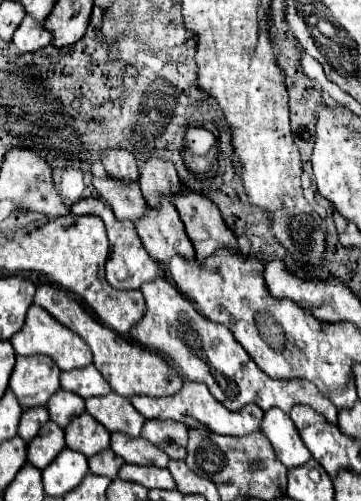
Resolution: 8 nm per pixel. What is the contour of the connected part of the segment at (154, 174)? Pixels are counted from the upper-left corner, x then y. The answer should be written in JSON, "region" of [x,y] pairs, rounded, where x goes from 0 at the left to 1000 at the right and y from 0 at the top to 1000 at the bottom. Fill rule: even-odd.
{"region":[[[410,317],[388,333],[388,357],[399,397],[427,409],[449,389],[488,385],[499,377],[499,357],[488,349],[482,325],[454,317]]]}

